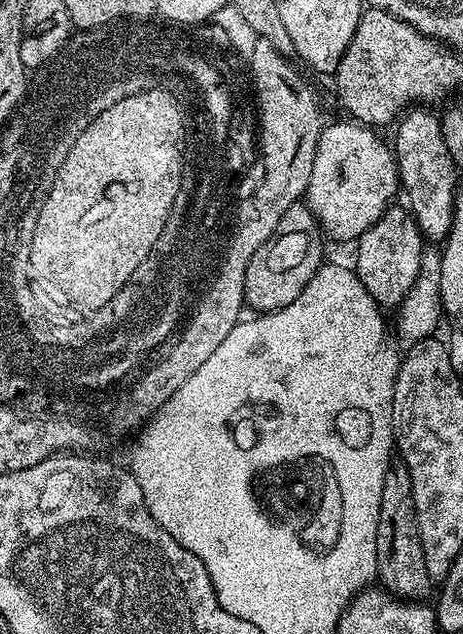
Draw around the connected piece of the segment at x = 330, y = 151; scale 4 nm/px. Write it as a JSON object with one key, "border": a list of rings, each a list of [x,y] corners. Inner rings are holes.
{"border":[[[354,120],[345,121],[322,127],[304,205],[314,214],[315,222],[327,239],[353,243],[392,205],[400,183],[393,149],[387,143],[385,146],[371,127]]]}

